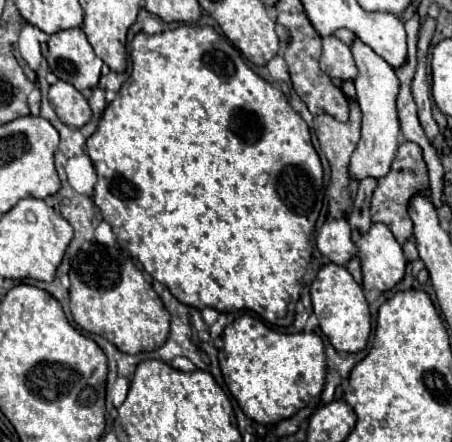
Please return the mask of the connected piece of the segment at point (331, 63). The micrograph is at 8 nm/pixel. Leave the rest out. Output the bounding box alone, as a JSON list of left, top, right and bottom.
[320,35,358,81]

